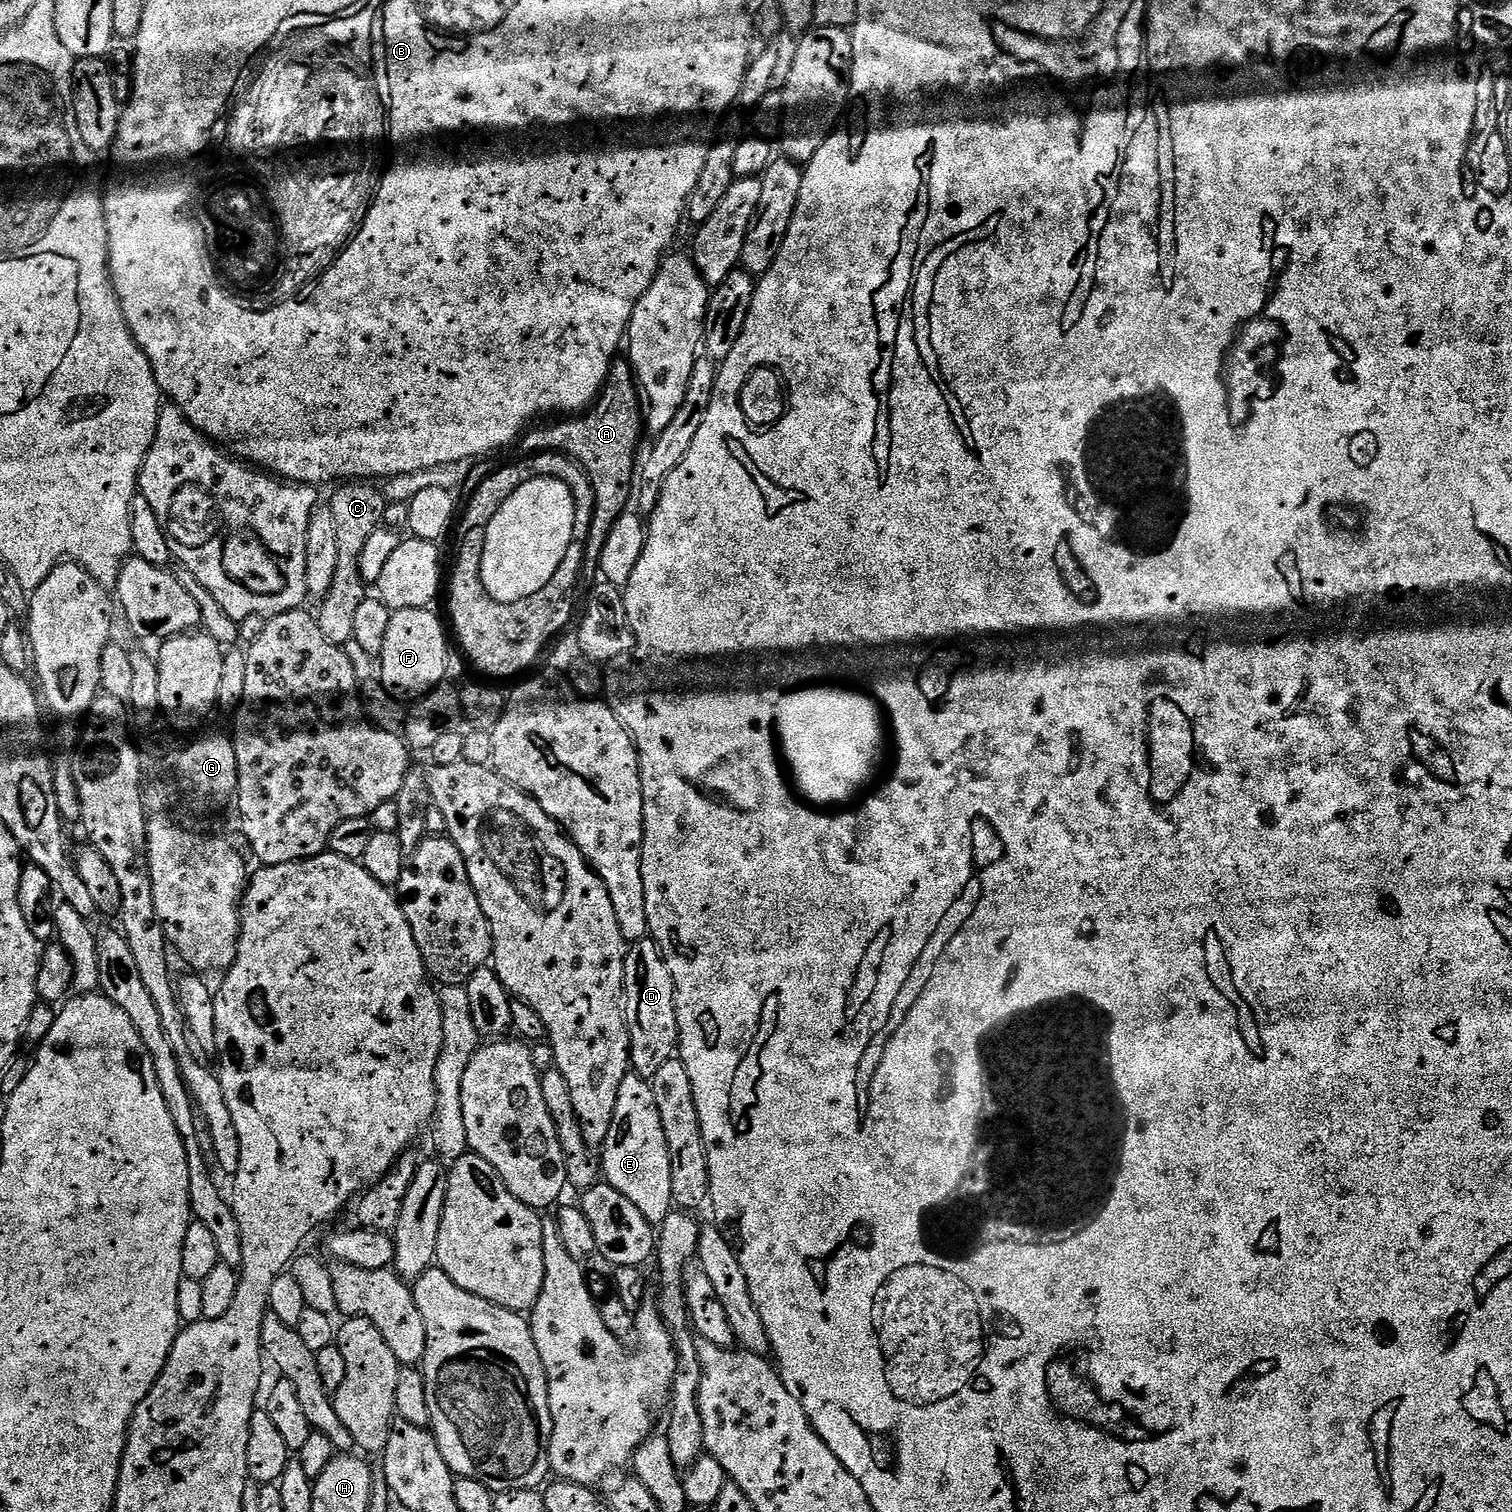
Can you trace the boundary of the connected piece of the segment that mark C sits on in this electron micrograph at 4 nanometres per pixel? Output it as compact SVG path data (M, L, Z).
M344 482L336 490L330 507L338 530L338 570L334 574L334 586L330 586L330 594L319 601L318 619L322 635L328 641L343 646L352 640L356 611L366 599L366 585L360 573L362 550L370 534L374 534L374 530L383 525L388 501L384 499L383 491L372 482Z

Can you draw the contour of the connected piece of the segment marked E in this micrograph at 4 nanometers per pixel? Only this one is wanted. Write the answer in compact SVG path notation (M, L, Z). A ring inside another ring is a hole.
M633 1072L624 1076L618 1088L606 1142L600 1148L601 1173L605 1183L634 1203L653 1226L664 1224L674 1210L670 1177L672 1159L653 1088L645 1077Z

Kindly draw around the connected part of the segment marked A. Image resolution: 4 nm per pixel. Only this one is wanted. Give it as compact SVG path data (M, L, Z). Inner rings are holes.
M620 358L613 363L609 373L607 380L604 381L604 387L600 389L600 394L598 399L589 407L587 410L581 411L579 414L569 415L567 418L560 418L553 428L548 428L544 432L544 440L545 445L551 446L562 456L566 456L569 459L576 461L581 468L587 472L588 477L592 480L592 485L594 486L594 518L592 519L592 529L590 530L590 534L588 535L588 540L584 543L584 567L582 569L583 579L586 581L597 579L598 573L600 571L600 559L602 558L602 546L606 546L606 538L610 534L610 530L614 526L614 522L618 522L618 518L622 518L622 514L626 511L629 511L631 502L634 500L634 481L638 476L638 460L636 464L636 451L640 448L640 435L645 435L646 425L644 422L644 408L642 407L642 393L636 383L636 373L632 370L632 365L628 363L627 359Z

